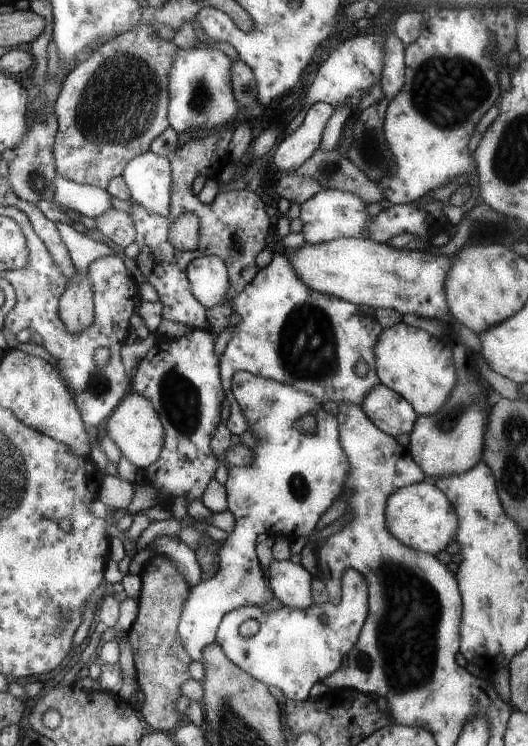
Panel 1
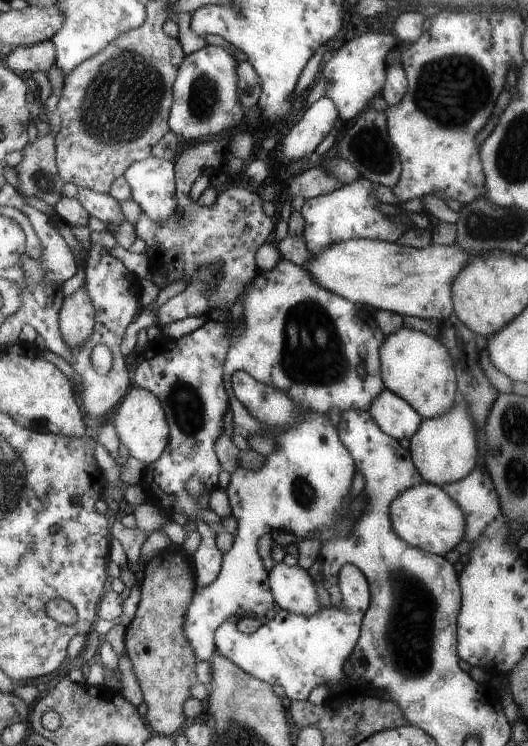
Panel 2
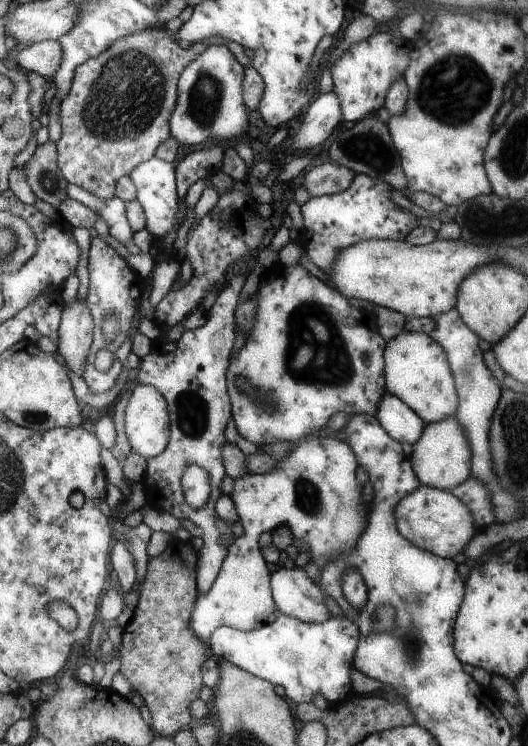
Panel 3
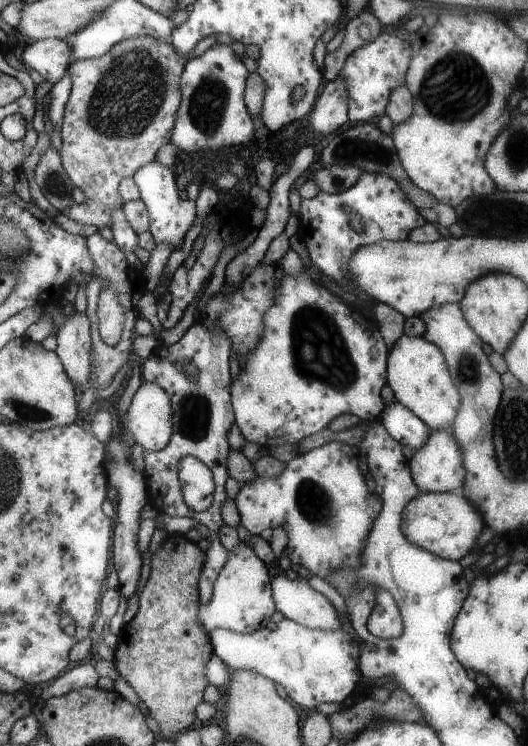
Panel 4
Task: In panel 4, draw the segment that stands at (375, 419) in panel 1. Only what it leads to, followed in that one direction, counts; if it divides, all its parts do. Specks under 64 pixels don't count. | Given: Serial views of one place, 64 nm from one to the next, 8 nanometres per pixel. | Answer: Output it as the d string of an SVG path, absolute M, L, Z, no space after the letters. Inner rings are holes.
M389 398L389 408L385 410L385 414L381 414L381 424L385 426L385 430L393 436L395 442L399 442L401 446L411 448L413 452L421 450L425 446L425 442L429 442L431 430L425 422L421 422L421 418L417 418L409 408L405 408L399 402L393 402Z

